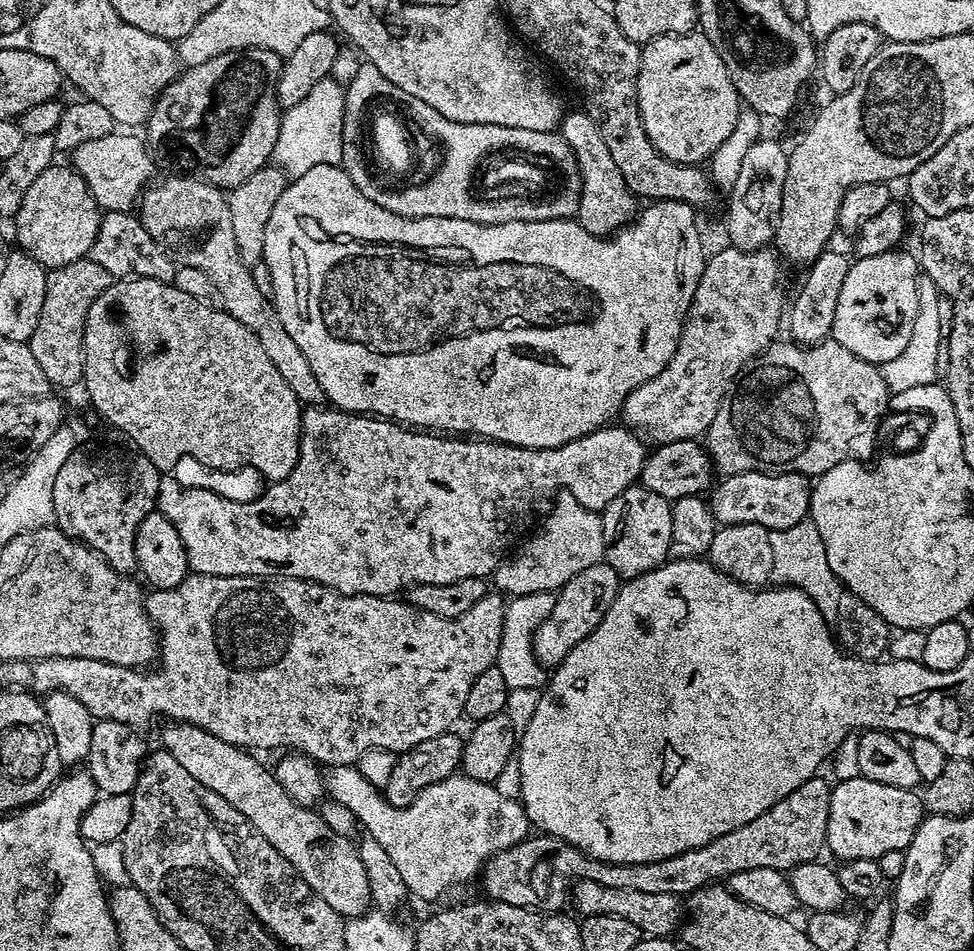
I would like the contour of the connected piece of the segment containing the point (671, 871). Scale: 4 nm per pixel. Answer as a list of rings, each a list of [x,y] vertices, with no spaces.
[[[817,774],[802,782],[798,790],[758,814],[754,822],[746,822],[746,826],[738,826],[738,830],[730,830],[730,834],[722,834],[722,838],[714,838],[714,842],[706,842],[706,846],[686,850],[674,858],[646,864],[603,864],[556,836],[532,834],[512,848],[489,857],[478,880],[484,883],[483,895],[489,900],[556,914],[563,909],[560,908],[563,904],[569,903],[571,890],[580,880],[638,890],[641,894],[674,894],[684,898],[713,882],[727,881],[742,870],[758,870],[758,866],[770,866],[770,870],[787,873],[799,864],[813,863],[819,857],[816,855],[825,851],[833,785],[822,777]]]

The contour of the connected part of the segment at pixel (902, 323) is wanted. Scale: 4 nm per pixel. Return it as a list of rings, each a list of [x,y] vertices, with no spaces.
[[[904,251],[883,252],[850,263],[833,314],[831,339],[846,346],[850,354],[858,354],[858,358],[877,366],[898,358],[914,330],[920,294],[918,260],[913,253],[911,256]]]

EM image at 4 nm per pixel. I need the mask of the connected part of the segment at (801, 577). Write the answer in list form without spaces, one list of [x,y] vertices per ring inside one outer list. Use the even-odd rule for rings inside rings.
[[[806,518],[786,530],[770,532],[770,546],[773,547],[774,561],[771,581],[778,586],[802,590],[818,606],[828,623],[835,623],[844,587],[830,568],[821,534],[812,520]]]

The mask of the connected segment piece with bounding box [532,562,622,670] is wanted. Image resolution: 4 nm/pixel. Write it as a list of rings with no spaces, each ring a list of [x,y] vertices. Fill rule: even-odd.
[[[601,562],[582,570],[582,574],[574,574],[574,578],[570,578],[570,582],[556,592],[554,610],[545,618],[542,626],[538,626],[532,643],[536,661],[545,670],[555,669],[566,654],[570,654],[570,650],[578,646],[586,634],[593,632],[602,618],[606,618],[606,610],[610,610],[614,598],[619,594],[621,583],[621,577],[617,576],[615,570]]]

